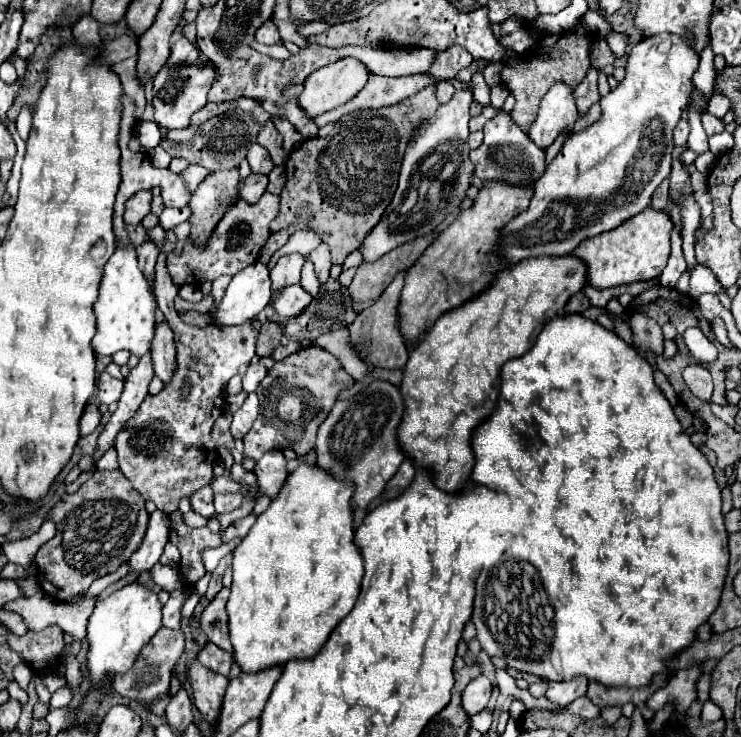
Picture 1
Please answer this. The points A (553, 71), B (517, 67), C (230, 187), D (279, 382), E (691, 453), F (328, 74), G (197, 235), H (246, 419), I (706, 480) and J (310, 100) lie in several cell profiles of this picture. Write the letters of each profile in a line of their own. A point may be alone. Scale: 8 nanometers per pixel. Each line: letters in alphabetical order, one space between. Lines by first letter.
A B
C G
D
E I
F J
H

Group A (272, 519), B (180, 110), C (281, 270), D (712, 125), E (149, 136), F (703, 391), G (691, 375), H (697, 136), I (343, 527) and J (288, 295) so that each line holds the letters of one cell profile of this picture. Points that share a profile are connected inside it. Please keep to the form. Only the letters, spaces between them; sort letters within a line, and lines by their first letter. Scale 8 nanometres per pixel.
A I
B
C
D
E
F G
H
J

